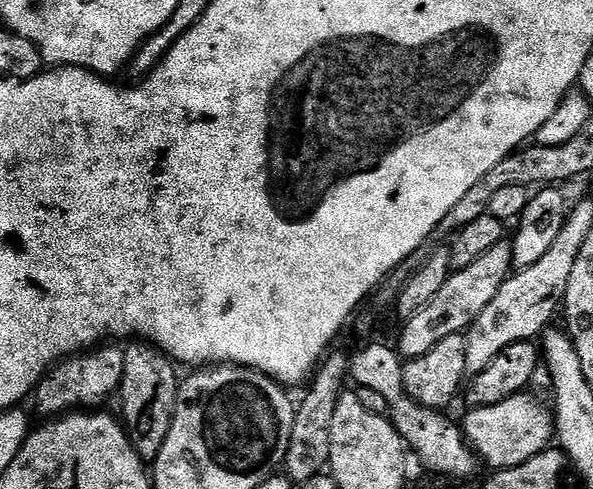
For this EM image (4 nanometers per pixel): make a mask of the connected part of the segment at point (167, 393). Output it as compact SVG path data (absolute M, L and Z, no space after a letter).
M129 344L124 347L124 352L123 380L119 391L121 410L125 413L123 425L129 443L142 462L152 464L159 456L159 448L163 448L163 440L167 440L167 432L171 432L179 393L178 367L169 355L152 344Z

